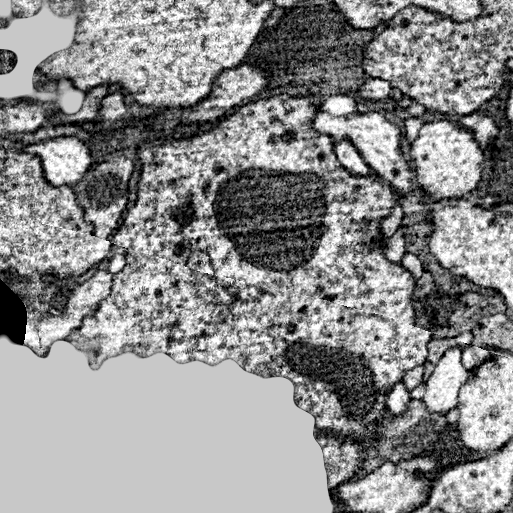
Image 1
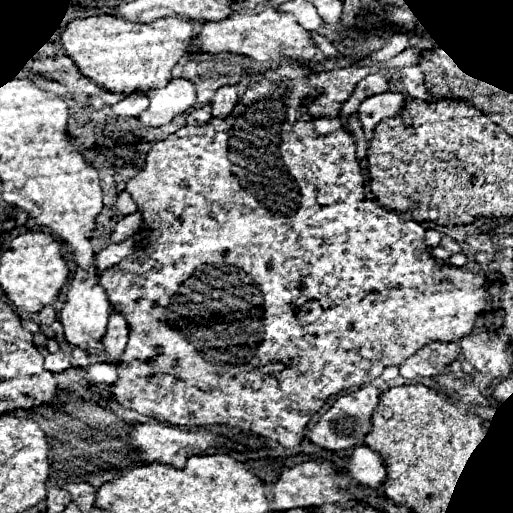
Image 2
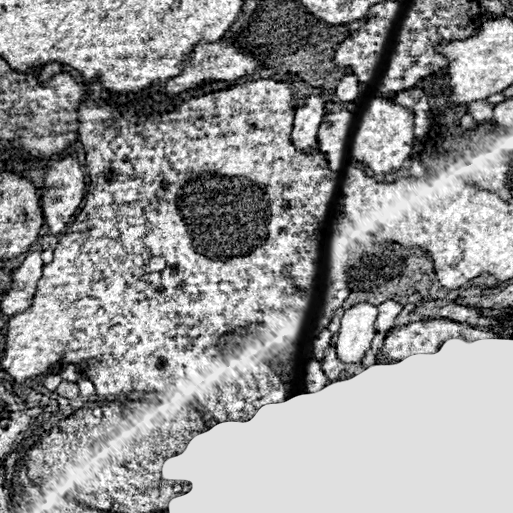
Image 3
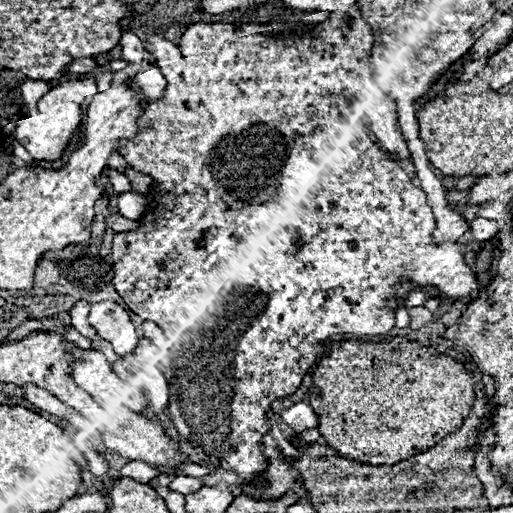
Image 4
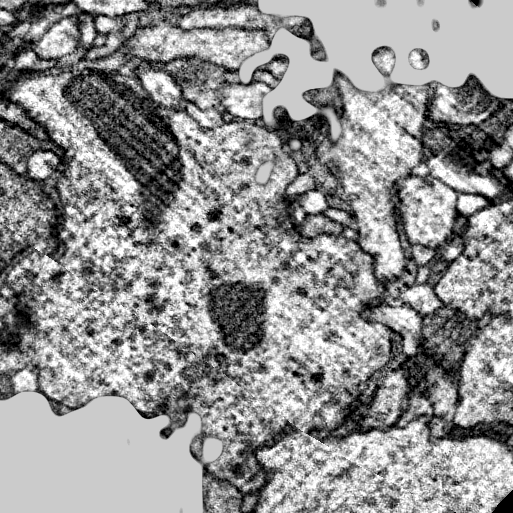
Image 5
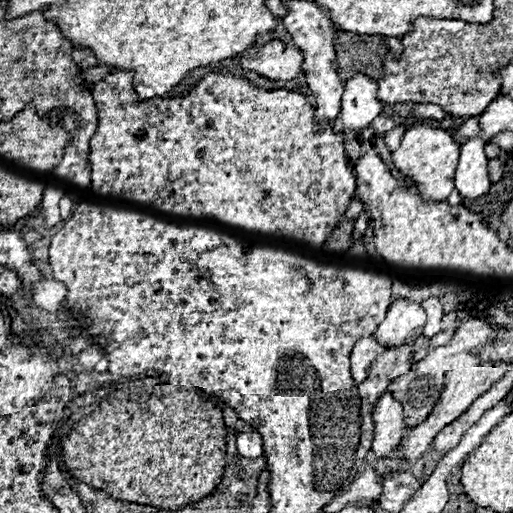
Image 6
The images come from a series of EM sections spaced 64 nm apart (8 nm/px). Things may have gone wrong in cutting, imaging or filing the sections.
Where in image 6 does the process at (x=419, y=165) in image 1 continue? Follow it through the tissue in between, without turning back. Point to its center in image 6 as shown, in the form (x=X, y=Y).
(x=429, y=155)

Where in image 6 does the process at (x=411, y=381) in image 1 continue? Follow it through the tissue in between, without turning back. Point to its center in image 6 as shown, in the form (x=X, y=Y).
(x=364, y=353)

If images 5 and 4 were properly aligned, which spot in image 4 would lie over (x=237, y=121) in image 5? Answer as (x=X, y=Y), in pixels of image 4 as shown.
(x=130, y=311)

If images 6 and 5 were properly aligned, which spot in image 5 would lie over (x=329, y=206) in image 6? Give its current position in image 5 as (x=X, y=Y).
(x=342, y=261)

